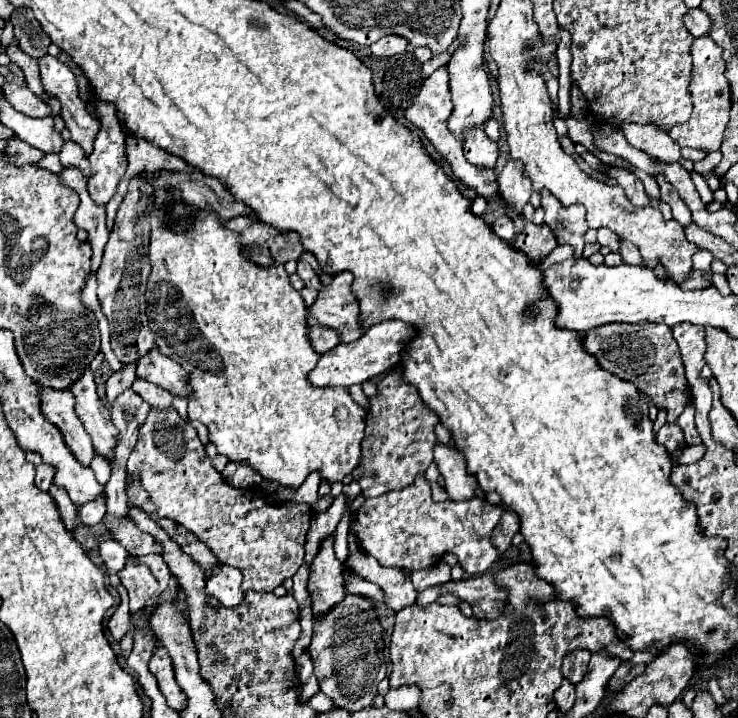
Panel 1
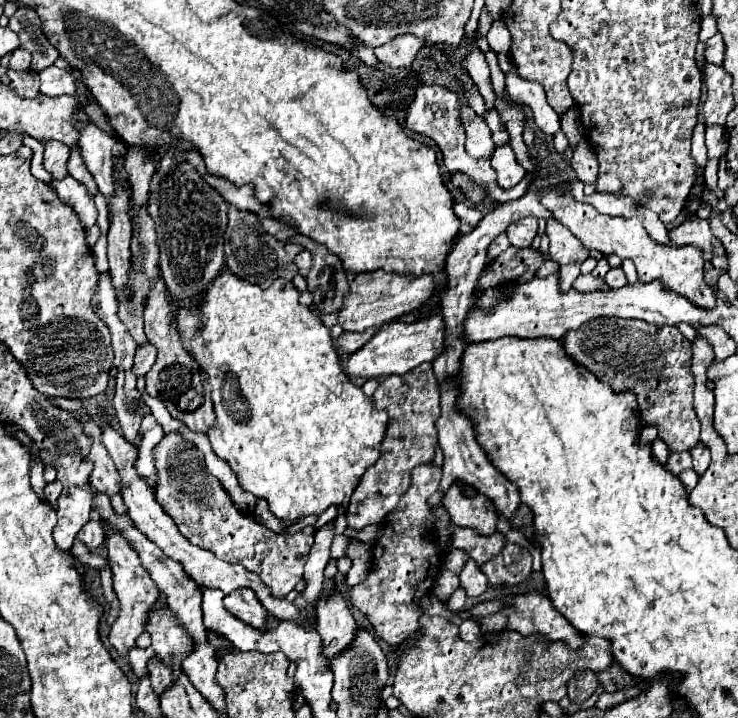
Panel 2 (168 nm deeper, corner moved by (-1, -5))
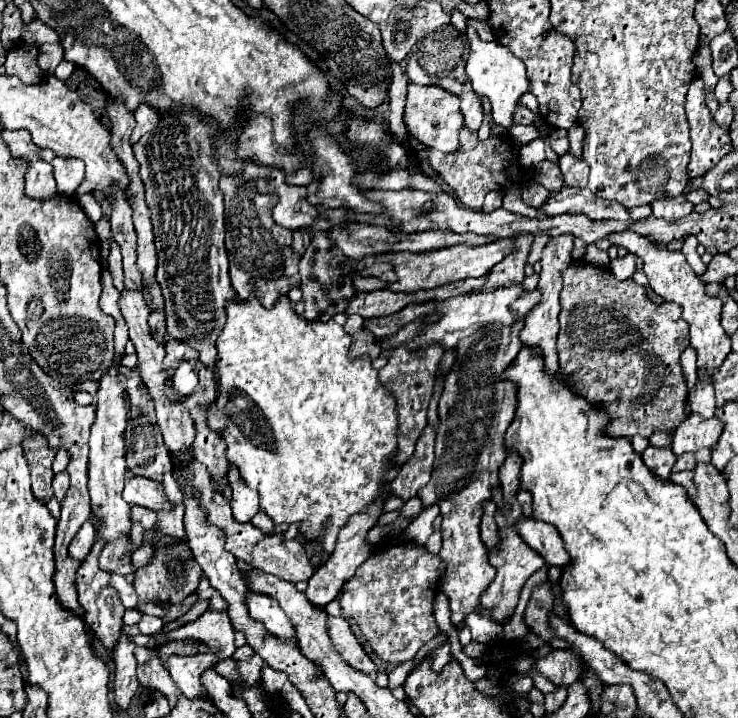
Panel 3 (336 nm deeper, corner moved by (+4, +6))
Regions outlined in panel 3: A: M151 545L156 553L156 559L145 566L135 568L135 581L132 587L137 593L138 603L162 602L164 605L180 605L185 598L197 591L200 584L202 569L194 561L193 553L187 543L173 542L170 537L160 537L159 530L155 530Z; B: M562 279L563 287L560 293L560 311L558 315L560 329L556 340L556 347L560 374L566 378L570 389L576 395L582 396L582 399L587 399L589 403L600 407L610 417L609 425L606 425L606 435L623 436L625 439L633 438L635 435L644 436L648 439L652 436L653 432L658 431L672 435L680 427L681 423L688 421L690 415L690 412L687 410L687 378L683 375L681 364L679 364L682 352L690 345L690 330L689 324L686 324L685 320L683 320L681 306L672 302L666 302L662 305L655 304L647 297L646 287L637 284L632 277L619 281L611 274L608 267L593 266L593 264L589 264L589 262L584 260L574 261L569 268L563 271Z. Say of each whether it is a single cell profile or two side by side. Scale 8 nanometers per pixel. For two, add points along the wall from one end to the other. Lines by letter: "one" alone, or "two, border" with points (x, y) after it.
A: one
B: one

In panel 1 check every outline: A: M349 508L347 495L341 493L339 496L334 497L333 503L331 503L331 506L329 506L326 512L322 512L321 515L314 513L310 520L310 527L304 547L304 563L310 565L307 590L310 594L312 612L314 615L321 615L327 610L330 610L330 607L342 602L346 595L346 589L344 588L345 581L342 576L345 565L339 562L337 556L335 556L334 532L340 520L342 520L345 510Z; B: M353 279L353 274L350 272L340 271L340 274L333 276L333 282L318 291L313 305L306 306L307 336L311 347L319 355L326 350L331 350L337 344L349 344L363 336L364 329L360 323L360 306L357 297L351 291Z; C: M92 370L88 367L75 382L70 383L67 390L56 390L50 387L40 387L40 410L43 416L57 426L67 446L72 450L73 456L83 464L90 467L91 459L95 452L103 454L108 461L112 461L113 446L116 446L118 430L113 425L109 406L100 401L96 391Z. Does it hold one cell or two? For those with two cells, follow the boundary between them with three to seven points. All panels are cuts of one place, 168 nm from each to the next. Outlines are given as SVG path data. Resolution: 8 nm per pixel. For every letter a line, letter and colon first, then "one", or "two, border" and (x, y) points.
A: two, border (333, 535), (330, 534), (319, 543), (310, 565)
B: two, border (308, 327), (312, 325), (329, 327), (340, 343)
C: two, border (66, 390), (72, 396), (74, 412), (90, 438), (92, 447), (96, 451)

